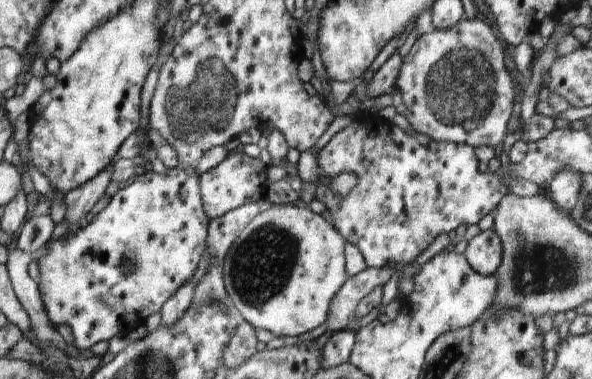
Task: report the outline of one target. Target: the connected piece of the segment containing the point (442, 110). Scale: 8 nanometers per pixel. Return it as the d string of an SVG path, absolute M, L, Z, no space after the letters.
M462 18L460 23L451 29L440 30L431 29L429 32L422 36L418 36L418 40L414 43L410 53L403 58L403 65L399 72L399 77L396 81L395 86L400 89L400 95L404 100L406 106L406 119L412 125L412 129L418 134L430 137L438 143L451 143L451 144L467 144L471 147L477 148L482 146L490 146L494 149L498 144L504 143L507 133L507 125L513 112L513 106L515 102L514 83L512 83L512 77L510 77L506 69L506 59L504 59L504 49L500 44L500 41L494 35L490 26L480 19L464 19Z

